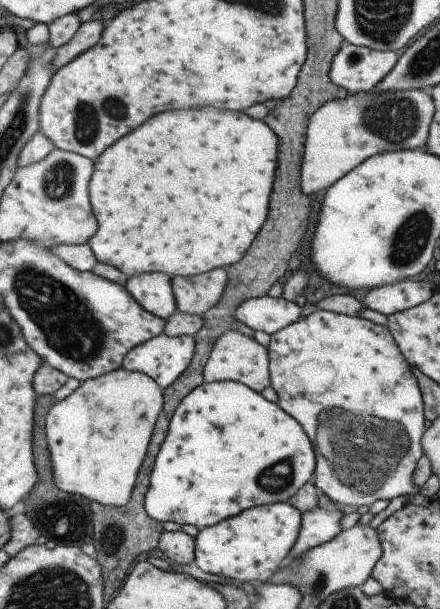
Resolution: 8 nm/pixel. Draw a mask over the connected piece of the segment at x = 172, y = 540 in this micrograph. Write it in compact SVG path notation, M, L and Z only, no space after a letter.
M181 530L164 531L159 543L159 549L174 563L194 563L197 558L197 541Z

